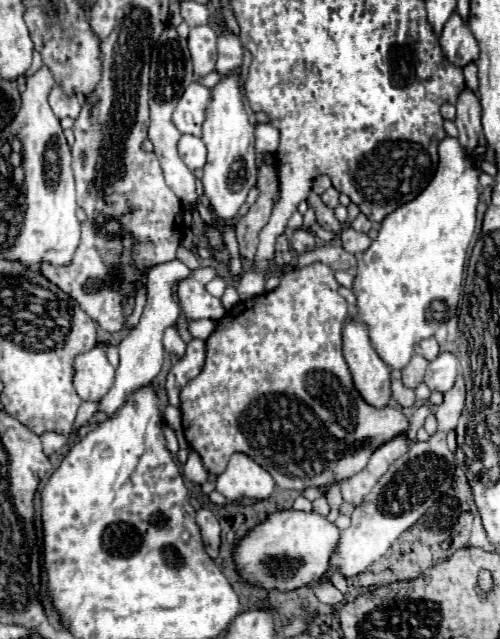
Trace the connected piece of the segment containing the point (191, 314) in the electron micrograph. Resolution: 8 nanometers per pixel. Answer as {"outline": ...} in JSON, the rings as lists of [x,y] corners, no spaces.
{"outline":[[[202,268],[194,270],[190,278],[180,282],[178,294],[180,294],[180,308],[188,316],[188,322],[198,318],[210,318],[220,320],[226,310],[218,298],[206,292],[206,282],[210,282],[216,276],[214,268]]]}

